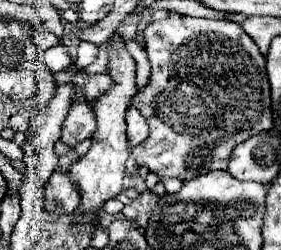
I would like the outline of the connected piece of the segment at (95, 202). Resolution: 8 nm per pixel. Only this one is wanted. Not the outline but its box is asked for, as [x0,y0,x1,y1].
[69,35,137,221]

